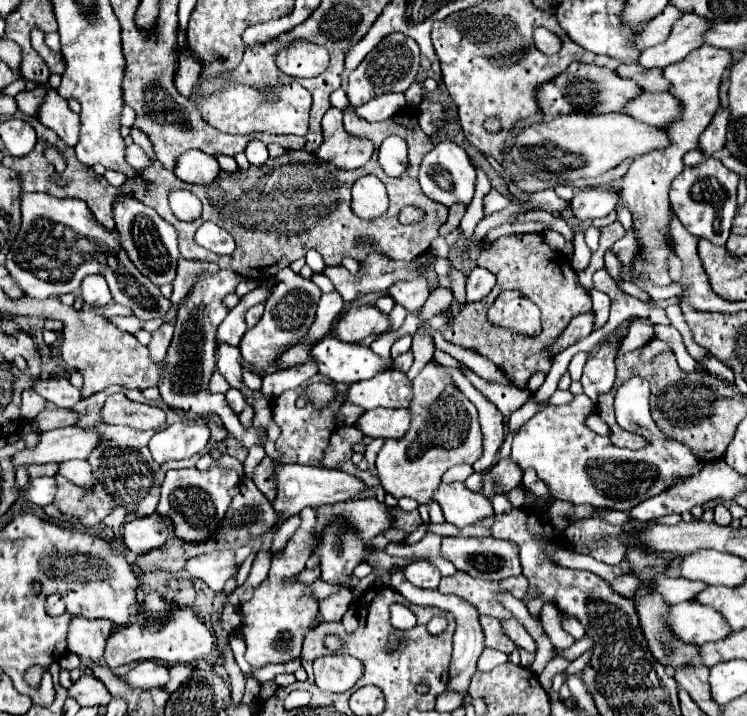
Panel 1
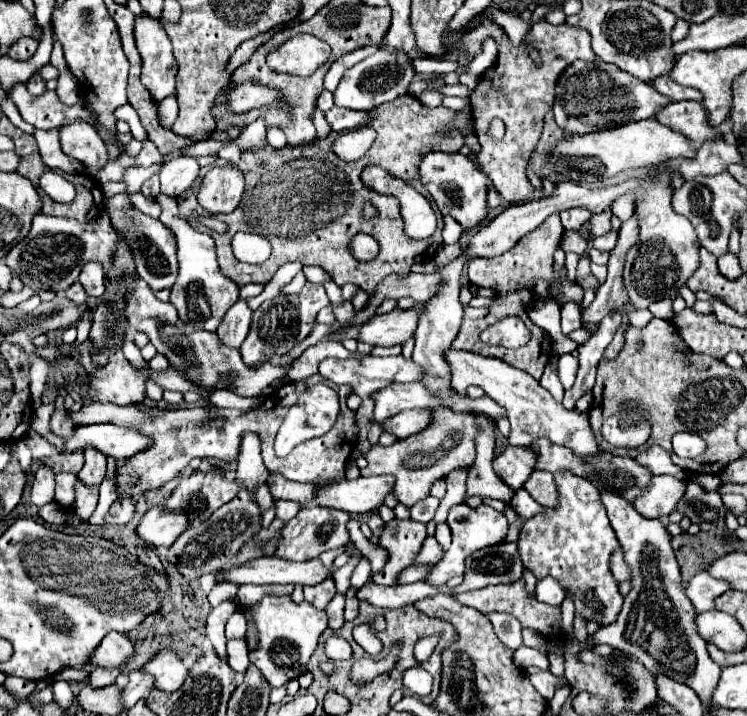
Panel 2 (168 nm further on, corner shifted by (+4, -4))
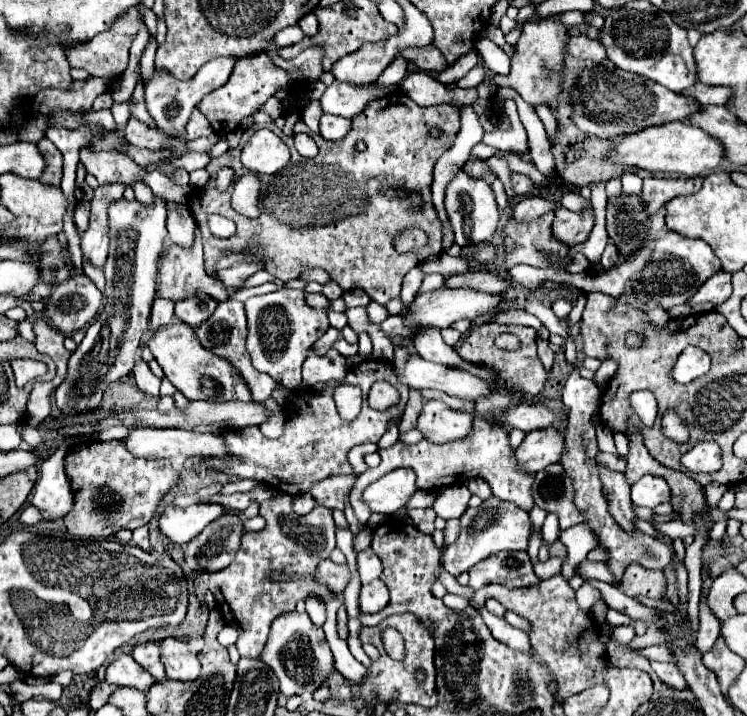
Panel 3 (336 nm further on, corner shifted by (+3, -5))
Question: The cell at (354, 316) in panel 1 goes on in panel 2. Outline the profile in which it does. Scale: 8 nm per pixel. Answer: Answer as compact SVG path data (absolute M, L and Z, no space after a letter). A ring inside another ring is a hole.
M418 308L392 310L388 314L376 314L360 328L358 340L374 346L396 346L404 344L418 326Z

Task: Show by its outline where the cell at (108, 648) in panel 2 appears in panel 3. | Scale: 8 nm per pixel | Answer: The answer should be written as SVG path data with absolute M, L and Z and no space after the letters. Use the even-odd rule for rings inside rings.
M121 655L107 667L105 681L117 687L135 687L135 689L147 691L157 679L153 679L133 657Z

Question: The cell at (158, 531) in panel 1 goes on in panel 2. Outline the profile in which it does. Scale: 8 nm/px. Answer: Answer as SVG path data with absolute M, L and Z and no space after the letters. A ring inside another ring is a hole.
M150 508L138 528L136 534L146 546L154 548L170 548L174 540L188 528L188 516L184 512L172 512L166 508Z

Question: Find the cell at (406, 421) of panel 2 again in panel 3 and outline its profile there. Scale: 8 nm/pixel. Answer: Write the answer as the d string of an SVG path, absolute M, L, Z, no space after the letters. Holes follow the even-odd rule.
M427 401L417 421L417 429L431 443L449 443L469 435L473 427L473 415L451 409L441 401Z

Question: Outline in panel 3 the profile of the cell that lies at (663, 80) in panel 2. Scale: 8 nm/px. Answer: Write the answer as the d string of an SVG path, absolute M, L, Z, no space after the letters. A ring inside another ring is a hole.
M697 83L697 87L687 89L683 93L701 101L703 105L727 105L727 101L731 97L729 87L711 87L711 85L703 85L703 83Z

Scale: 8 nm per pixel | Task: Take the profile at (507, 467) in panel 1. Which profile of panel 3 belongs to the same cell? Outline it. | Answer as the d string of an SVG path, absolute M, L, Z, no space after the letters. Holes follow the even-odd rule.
M555 427L527 433L523 445L515 451L521 471L537 473L551 463L559 463L565 453L565 435Z

